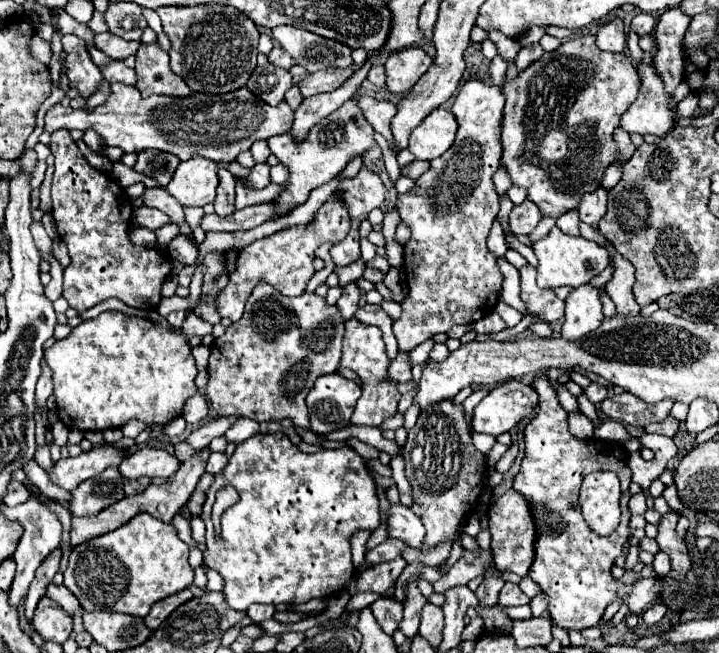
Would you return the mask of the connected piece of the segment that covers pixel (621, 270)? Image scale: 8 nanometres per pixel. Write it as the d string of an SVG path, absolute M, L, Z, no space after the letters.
M615 253L613 263L617 267L617 273L613 273L613 279L607 283L607 293L617 305L617 313L623 315L637 315L641 311L639 303L633 295L633 283L635 283L635 267L621 257L621 253Z

